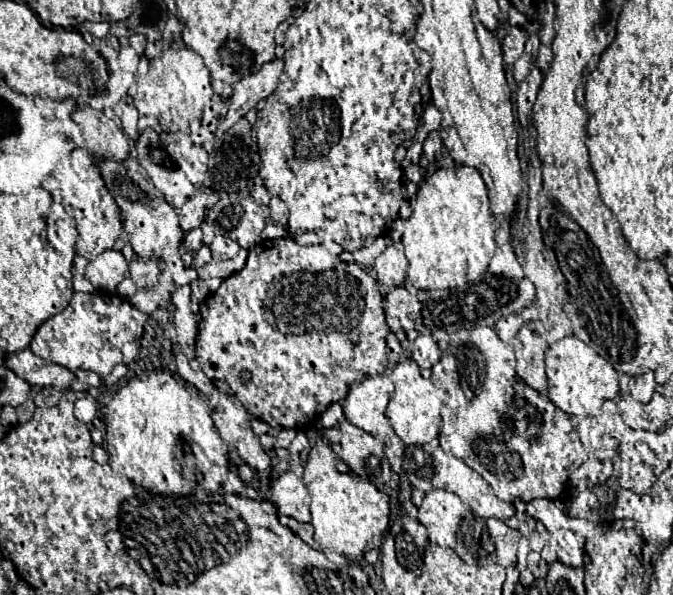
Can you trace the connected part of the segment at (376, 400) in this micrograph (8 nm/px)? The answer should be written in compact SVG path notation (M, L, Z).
M377 373L377 375L363 377L363 381L357 381L357 383L349 389L349 393L347 393L346 397L341 400L340 404L343 408L343 415L345 415L345 419L347 419L347 421L351 421L355 427L359 427L359 429L363 429L363 431L367 431L367 433L371 433L373 437L377 437L377 439L381 439L381 441L383 441L383 445L385 445L385 455L389 457L391 465L397 469L399 479L401 479L401 481L405 481L405 483L403 483L405 487L403 487L401 495L399 495L399 501L401 501L403 509L405 509L409 515L413 515L413 513L415 513L415 507L413 507L413 503L411 503L411 487L407 485L405 473L401 473L401 471L399 471L401 455L403 455L403 443L399 441L399 437L393 433L393 429L389 427L387 419L383 417L383 409L385 409L387 399L389 399L389 395L391 395L391 393L393 393L393 383L391 383L391 379L389 379L387 375Z

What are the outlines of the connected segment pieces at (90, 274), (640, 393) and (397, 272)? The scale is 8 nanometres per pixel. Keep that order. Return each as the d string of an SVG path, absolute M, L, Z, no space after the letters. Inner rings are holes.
M105 249L95 259L91 259L85 267L85 277L100 290L115 290L121 277L125 275L127 261L115 249Z
M647 371L647 373L643 373L643 375L639 375L639 377L635 379L635 383L629 387L629 395L633 395L635 399L639 399L639 401L645 403L645 401L649 401L651 395L653 395L653 385L655 385L653 373Z
M389 245L373 263L377 281L395 287L395 285L403 285L405 281L405 273L407 273L407 257L401 245Z

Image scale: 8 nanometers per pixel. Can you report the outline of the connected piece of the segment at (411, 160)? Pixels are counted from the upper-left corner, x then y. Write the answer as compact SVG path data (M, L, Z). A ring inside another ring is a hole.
M413 141L411 147L407 147L407 155L405 155L405 159L401 162L402 167L406 167L410 164L418 164L422 154L422 144L419 143L419 141Z

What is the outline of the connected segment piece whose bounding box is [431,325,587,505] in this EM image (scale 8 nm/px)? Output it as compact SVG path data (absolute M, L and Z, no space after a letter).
M477 325L473 329L459 329L439 361L435 361L431 367L431 379L443 387L443 425L439 431L441 449L471 465L489 483L499 499L511 505L517 501L527 503L533 497L555 499L559 497L563 481L569 477L569 473L587 459L587 453L583 451L575 433L575 417L563 413L547 399L547 395L523 385L515 373L513 345L501 341L493 327Z

